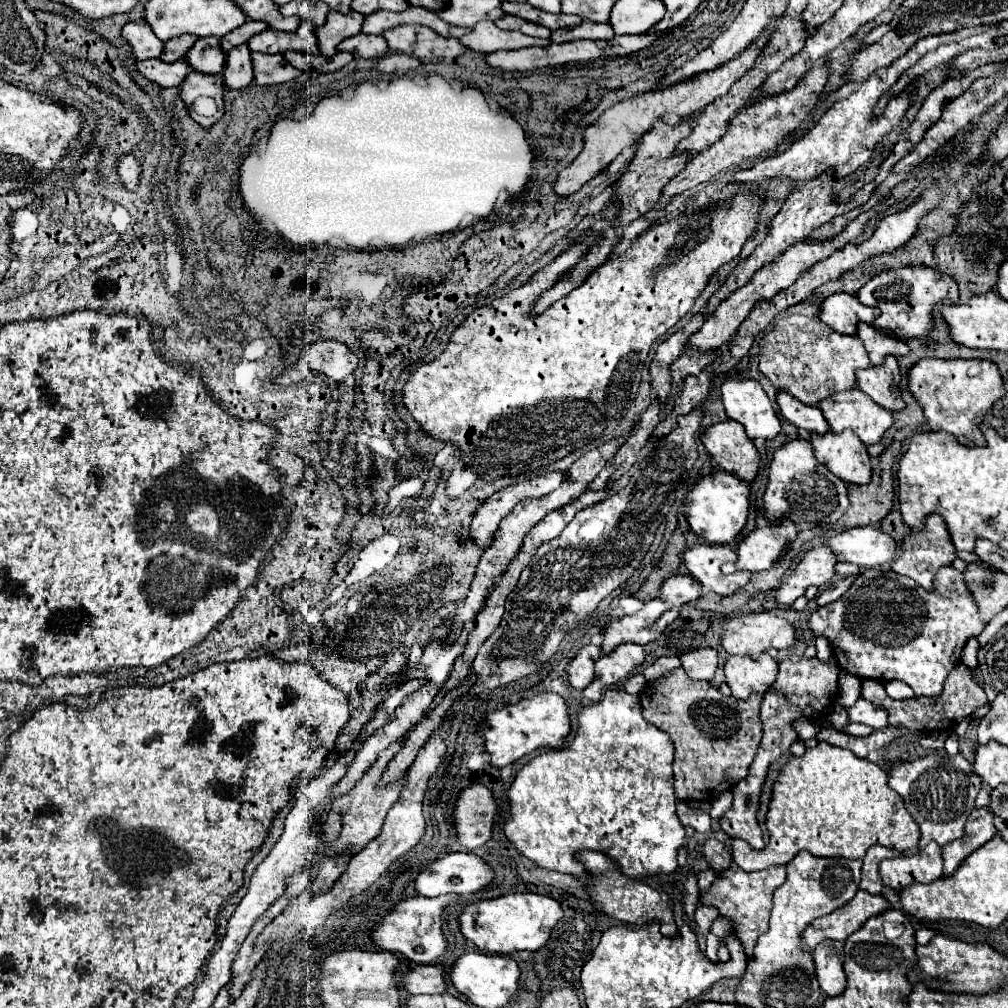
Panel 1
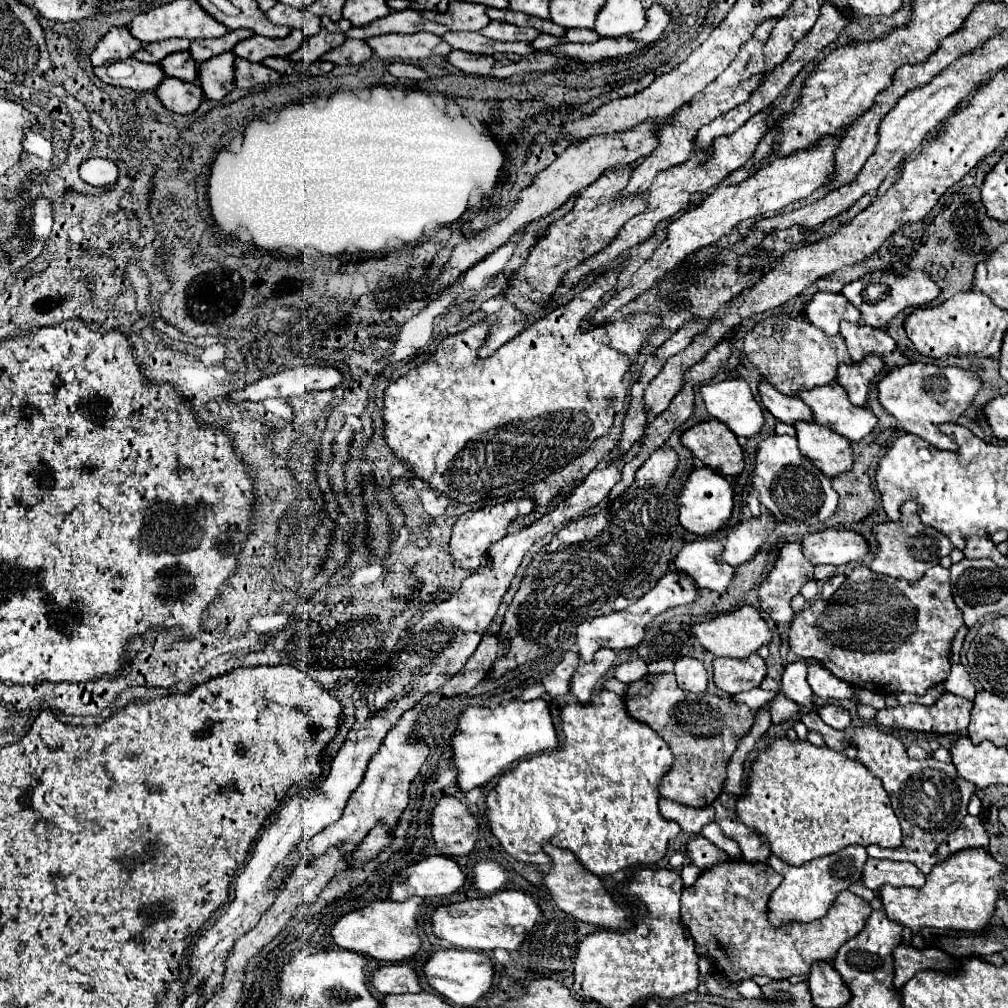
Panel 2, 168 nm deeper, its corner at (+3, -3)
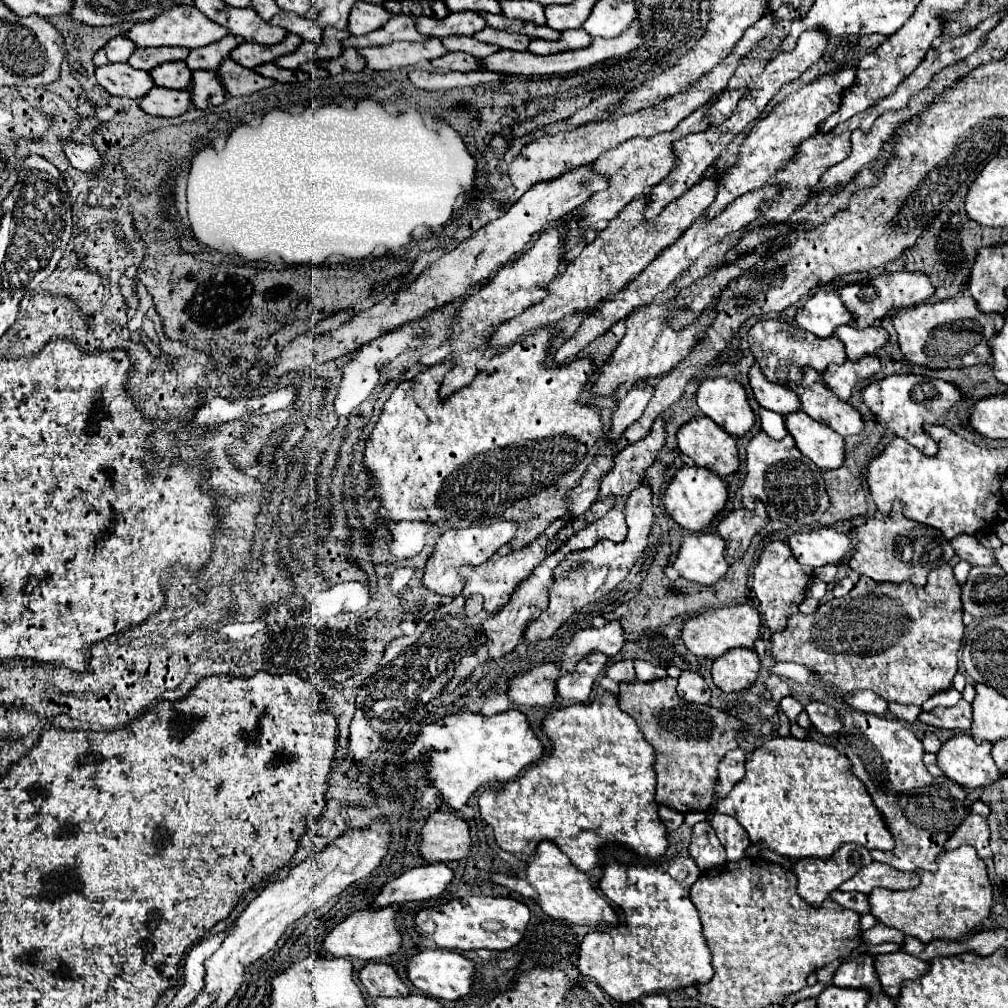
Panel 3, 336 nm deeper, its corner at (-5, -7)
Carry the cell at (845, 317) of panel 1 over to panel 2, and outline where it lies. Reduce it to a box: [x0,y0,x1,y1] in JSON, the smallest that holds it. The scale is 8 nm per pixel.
[803,293,859,335]

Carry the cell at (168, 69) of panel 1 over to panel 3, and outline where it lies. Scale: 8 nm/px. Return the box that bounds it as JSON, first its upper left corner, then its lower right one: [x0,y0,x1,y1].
[95,63,155,99]

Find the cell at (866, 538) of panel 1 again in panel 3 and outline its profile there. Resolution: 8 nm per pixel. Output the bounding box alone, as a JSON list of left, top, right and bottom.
[787,529,853,569]

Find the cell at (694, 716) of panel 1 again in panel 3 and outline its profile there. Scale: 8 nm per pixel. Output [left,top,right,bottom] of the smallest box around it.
[617,677,743,813]

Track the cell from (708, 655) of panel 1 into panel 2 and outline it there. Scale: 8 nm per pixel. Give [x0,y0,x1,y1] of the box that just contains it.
[675,657,707,693]

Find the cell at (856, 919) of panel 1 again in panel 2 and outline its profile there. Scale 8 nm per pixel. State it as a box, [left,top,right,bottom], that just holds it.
[681,859,871,999]

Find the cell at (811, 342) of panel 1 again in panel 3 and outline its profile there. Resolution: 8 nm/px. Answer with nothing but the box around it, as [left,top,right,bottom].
[749,319,847,383]

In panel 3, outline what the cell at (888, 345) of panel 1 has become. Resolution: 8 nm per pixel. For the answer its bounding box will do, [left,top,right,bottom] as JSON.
[837,325,889,361]

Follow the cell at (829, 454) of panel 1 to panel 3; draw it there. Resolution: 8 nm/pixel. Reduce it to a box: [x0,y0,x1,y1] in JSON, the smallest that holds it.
[785,411,845,469]

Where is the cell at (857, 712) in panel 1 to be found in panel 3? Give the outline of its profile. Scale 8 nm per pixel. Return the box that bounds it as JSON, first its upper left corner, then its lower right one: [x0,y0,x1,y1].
[805,701,841,735]

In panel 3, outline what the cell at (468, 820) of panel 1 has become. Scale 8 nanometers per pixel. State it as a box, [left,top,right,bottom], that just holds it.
[421,811,471,863]

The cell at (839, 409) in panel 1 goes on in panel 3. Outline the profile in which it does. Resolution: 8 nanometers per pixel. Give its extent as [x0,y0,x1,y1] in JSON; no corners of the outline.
[795,367,865,437]

